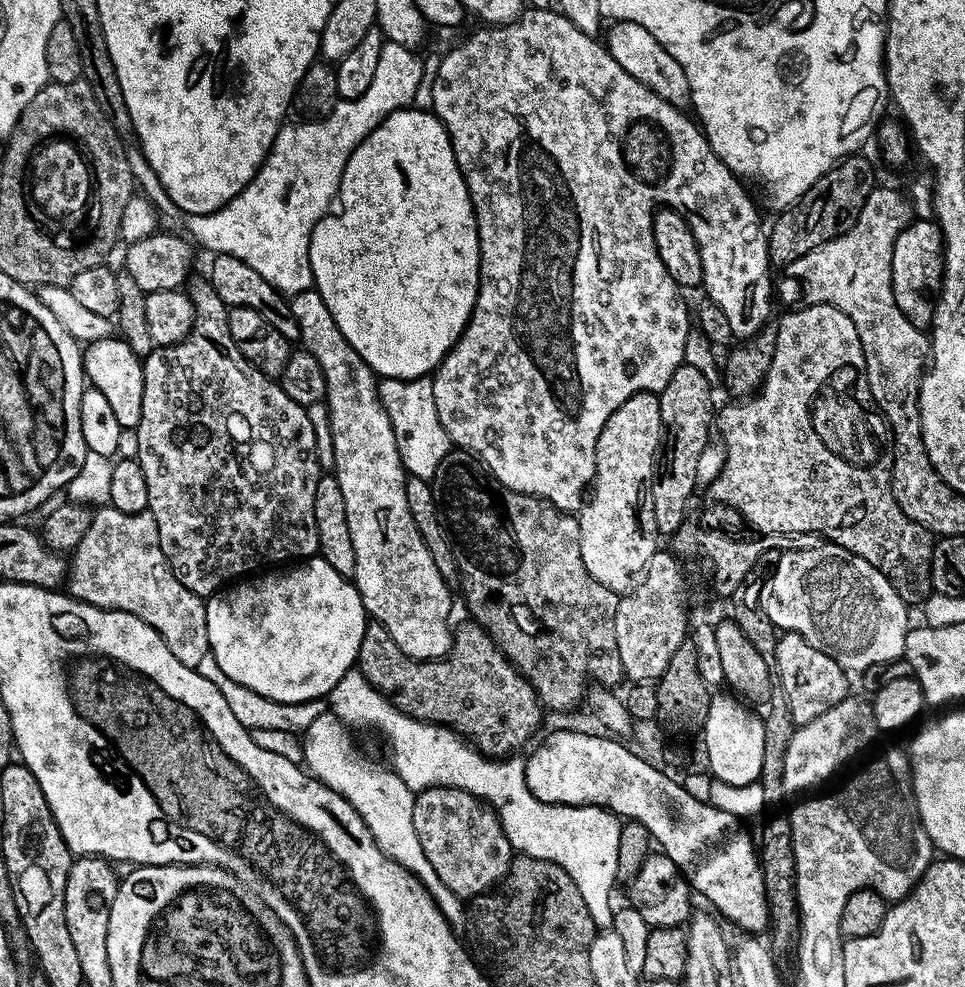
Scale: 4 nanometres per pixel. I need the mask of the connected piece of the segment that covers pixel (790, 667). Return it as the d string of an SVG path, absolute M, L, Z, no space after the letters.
M784 632L778 642L776 651L775 675L778 677L778 688L782 693L782 699L788 704L790 718L796 726L814 722L830 706L838 706L848 695L849 673L839 664L830 658L822 650L810 646L806 638L797 632Z

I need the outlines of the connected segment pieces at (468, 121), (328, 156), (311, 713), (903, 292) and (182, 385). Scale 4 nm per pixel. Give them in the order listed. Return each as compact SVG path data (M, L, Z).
M525 7L515 20L508 23L498 24L495 26L482 26L473 36L468 36L461 42L457 48L452 48L440 60L440 65L436 68L436 81L432 84L432 104L431 111L435 112L437 118L442 122L442 126L448 132L448 137L452 143L454 150L454 158L458 162L458 170L462 174L462 178L466 182L466 190L470 194L470 202L474 206L474 214L476 215L476 225L478 226L478 242L480 243L480 285L478 286L478 294L474 302L474 310L470 314L467 326L464 332L456 340L456 345L444 355L444 361L440 367L436 369L431 377L434 386L434 406L438 406L438 418L442 422L442 426L446 430L449 441L457 449L470 452L489 472L492 473L498 482L502 482L502 486L506 486L510 490L518 490L522 494L530 494L537 496L543 500L549 500L558 510L563 512L579 513L582 507L582 501L585 499L586 493L589 491L590 485L596 475L596 447L598 446L598 438L602 434L602 426L606 426L606 422L610 418L610 414L614 414L614 410L618 410L618 406L622 406L622 402L626 402L626 398L630 398L639 392L655 392L660 393L666 386L666 382L670 382L670 374L674 374L674 370L678 370L678 366L685 363L686 356L684 351L688 348L688 320L690 324L690 308L684 305L682 290L672 281L670 274L666 274L666 266L662 266L662 258L658 258L658 246L654 246L654 230L652 229L652 213L657 208L663 206L672 208L674 211L682 214L686 218L690 230L694 231L694 238L698 242L698 250L702 254L702 270L704 271L704 283L702 285L707 299L717 304L718 307L726 314L727 320L730 322L730 330L733 337L747 338L755 336L756 333L766 327L769 323L768 315L772 312L772 272L770 261L768 259L768 241L765 225L760 224L760 218L756 210L753 200L748 196L745 188L741 185L741 179L731 172L725 166L720 158L713 152L713 148L709 146L708 139L705 138L703 129L681 109L673 107L672 104L659 98L648 87L643 86L642 82L638 82L636 78L632 78L630 74L626 74L626 70L618 62L614 62L612 55L608 53L607 47L603 43L598 42L599 39L595 35L588 35L578 28L574 22L570 22L570 18L563 15L555 7L551 8L530 8Z
M385 41L381 51L381 57L377 61L377 70L374 74L373 81L370 82L370 90L366 90L362 97L354 100L341 100L335 102L332 105L332 111L327 113L323 118L312 118L309 124L291 124L291 122L285 123L279 134L274 138L272 148L268 151L268 157L265 158L264 164L256 172L256 176L252 181L246 185L241 192L234 197L226 206L222 206L218 210L214 210L210 214L198 214L197 216L188 216L186 222L188 222L187 235L191 237L197 245L201 244L202 247L208 251L208 254L219 254L221 256L233 256L238 258L242 262L246 262L246 266L250 266L250 270L255 270L256 273L262 274L262 278L266 278L266 282L270 282L270 286L274 286L277 292L283 294L285 297L291 298L297 296L300 292L307 292L313 287L312 283L312 271L310 270L310 238L312 237L312 231L317 222L320 221L326 215L329 215L331 206L333 207L334 201L337 199L340 191L340 183L342 182L342 174L346 170L346 162L350 162L350 154L354 154L354 150L367 136L374 131L381 122L389 116L390 113L396 112L400 108L409 107L415 100L413 100L416 92L419 90L422 80L420 78L420 66L421 60L418 58L418 54L415 51L408 50L400 44L396 44L392 41Z
M211 653L198 662L196 671L218 686L234 718L249 731L286 730L300 734L329 708L345 726L373 724L388 743L392 771L402 778L402 782L406 782L413 793L437 786L457 788L467 790L479 800L487 802L500 819L502 830L513 849L525 856L549 860L562 866L562 870L574 878L574 886L578 886L578 894L582 894L582 902L586 902L586 910L590 910L590 918L596 923L597 929L611 929L614 908L608 905L608 899L612 896L612 887L618 884L616 871L621 821L607 808L600 808L597 804L543 804L534 798L534 794L530 794L526 786L524 760L519 755L513 754L507 758L485 756L451 728L443 724L426 724L423 720L406 715L395 708L387 696L383 696L358 670L346 673L338 686L328 693L327 701L321 698L298 704L276 703L254 694L248 687L228 678Z
M913 219L905 226L894 242L892 259L892 289L898 310L916 328L924 330L931 325L934 311L934 290L939 289L942 279L942 253L944 237L940 235L940 225L931 219Z
M207 278L189 279L186 291L194 306L194 322L190 334L181 344L171 344L165 348L153 347L152 353L142 360L144 366L142 418L135 428L138 434L136 459L140 461L142 474L146 474L147 511L152 513L154 522L158 522L158 538L162 546L162 554L168 560L168 565L172 567L178 582L182 582L186 590L190 590L195 596L207 598L213 592L220 591L229 582L247 577L265 566L300 562L319 553L318 526L314 522L314 490L318 490L322 469L316 457L316 435L314 426L310 426L309 409L287 396L273 377L262 374L250 362L246 362L242 350L238 350L234 338L230 338L228 321L230 309L222 302L222 298L218 298L218 290L212 288L212 281Z

